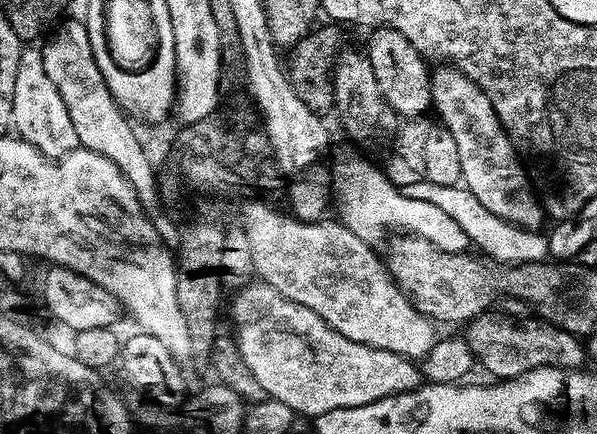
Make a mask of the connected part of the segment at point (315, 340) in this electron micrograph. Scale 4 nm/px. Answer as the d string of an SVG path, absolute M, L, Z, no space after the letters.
M249 281L233 299L235 342L266 396L283 401L298 416L316 417L331 409L371 401L422 386L420 366L406 355L375 349L343 337L319 313L283 297L271 285Z

